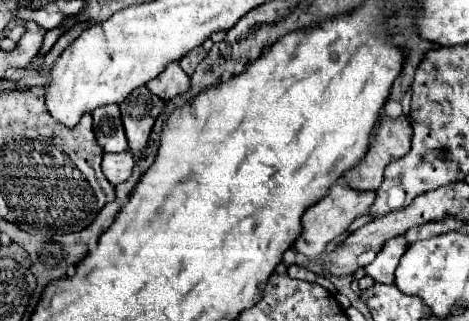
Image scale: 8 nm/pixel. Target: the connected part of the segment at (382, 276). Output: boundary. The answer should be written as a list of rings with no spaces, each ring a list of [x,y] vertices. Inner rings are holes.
[[[395,237],[393,241],[385,241],[383,249],[377,253],[375,261],[365,267],[365,275],[369,275],[375,283],[391,285],[395,281],[395,269],[399,265],[401,255],[405,253],[405,237]]]

